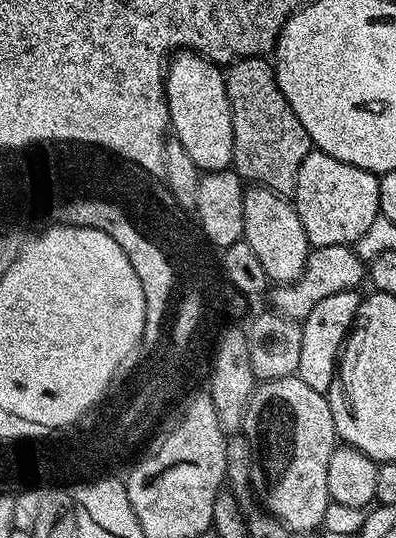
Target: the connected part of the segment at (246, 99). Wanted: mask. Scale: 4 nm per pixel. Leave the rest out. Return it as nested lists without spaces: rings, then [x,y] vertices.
[[[248,56],[235,61],[226,72],[234,126],[232,164],[245,181],[288,198],[296,191],[298,166],[302,166],[302,158],[313,151],[314,145],[310,134],[306,134],[306,126],[298,122],[290,102],[286,102],[276,81],[275,67],[266,61],[259,56]]]

